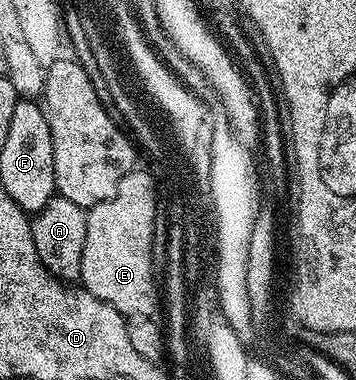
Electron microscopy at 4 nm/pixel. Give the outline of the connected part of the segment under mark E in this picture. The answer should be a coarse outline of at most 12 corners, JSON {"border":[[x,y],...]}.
{"border":[[134,167],[86,212],[80,284],[154,316],[159,182]]}

